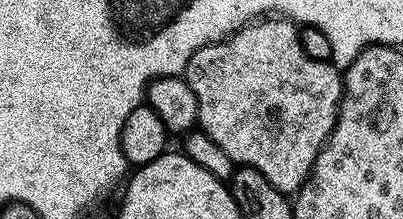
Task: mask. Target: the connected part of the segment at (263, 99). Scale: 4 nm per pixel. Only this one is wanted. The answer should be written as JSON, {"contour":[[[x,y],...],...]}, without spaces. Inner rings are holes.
{"contour":[[[284,17],[250,21],[227,38],[196,51],[183,77],[191,85],[191,93],[195,93],[200,130],[205,131],[234,164],[254,167],[286,197],[300,192],[305,178],[313,170],[315,157],[333,131],[343,79],[332,62],[303,53],[298,24]]]}

